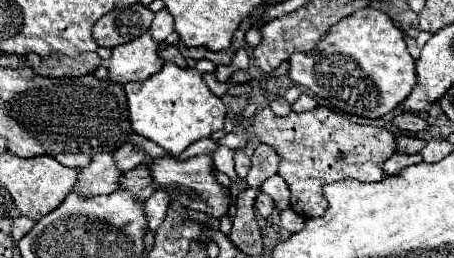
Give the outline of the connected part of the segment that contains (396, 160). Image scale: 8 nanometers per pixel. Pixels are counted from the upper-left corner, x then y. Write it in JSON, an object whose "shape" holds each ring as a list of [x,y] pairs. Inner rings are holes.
{"shape":[[[417,152],[417,154],[393,154],[387,162],[385,162],[385,166],[383,166],[383,170],[385,170],[385,174],[387,176],[395,176],[395,174],[401,174],[401,170],[403,168],[407,168],[407,166],[413,166],[413,164],[419,164],[423,158],[421,158],[421,154]]]}

